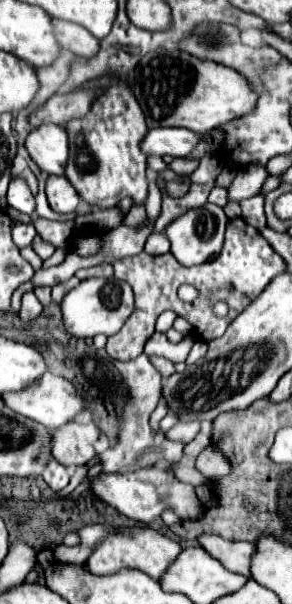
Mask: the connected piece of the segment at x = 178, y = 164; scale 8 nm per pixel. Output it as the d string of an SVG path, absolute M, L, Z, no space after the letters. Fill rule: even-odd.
M175 158L170 163L170 169L180 175L191 174L199 165L199 160L188 160L185 158Z

